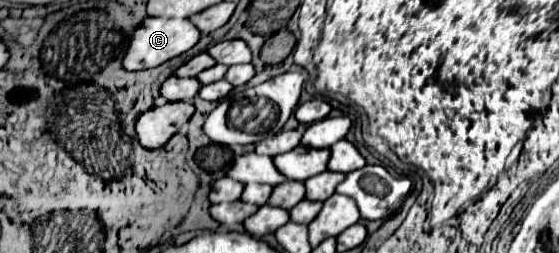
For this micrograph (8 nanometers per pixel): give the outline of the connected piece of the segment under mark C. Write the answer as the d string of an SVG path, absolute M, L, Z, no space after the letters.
M148 17L140 29L134 31L132 43L128 45L128 55L124 57L124 67L128 71L142 71L158 67L186 51L190 51L200 39L200 31L188 19L168 19L168 17Z

